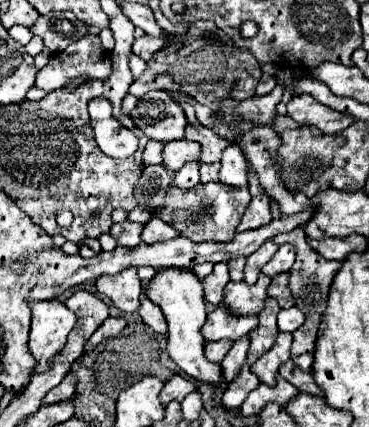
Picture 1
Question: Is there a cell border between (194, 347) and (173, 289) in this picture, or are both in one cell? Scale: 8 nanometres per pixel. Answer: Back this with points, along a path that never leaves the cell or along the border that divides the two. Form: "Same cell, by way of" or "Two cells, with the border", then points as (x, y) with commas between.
Same cell, by way of (187, 318)

